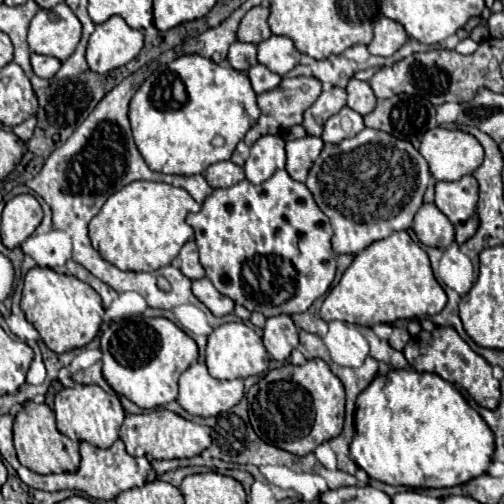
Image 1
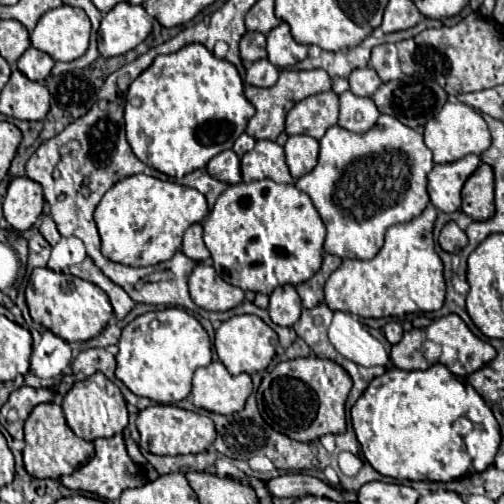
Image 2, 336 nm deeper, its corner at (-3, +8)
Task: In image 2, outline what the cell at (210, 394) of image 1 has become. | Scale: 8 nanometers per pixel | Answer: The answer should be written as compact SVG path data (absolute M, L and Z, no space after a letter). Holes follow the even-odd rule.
M211 362L209 366L195 370L189 398L197 408L217 414L233 414L243 408L251 390L249 374L233 376L221 362Z

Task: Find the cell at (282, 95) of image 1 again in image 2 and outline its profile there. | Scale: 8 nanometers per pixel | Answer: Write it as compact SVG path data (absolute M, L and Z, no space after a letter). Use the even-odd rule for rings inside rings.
M281 70L279 80L271 88L257 88L257 86L247 86L245 96L247 100L255 106L255 116L249 120L247 134L255 140L277 140L277 136L285 130L285 116L289 108L303 98L311 94L319 94L331 90L331 78L323 70L309 70L309 72L295 72L295 70Z

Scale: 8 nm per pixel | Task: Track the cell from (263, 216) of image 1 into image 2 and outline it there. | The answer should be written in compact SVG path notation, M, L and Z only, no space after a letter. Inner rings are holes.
M265 178L265 180L253 180L249 184L239 182L227 186L227 190L217 198L209 218L203 222L203 228L205 228L203 240L207 250L211 252L217 274L225 282L241 290L251 290L255 294L259 292L271 294L277 286L285 284L297 286L311 280L321 270L323 264L325 224L317 208L313 206L311 198L291 182L283 184Z

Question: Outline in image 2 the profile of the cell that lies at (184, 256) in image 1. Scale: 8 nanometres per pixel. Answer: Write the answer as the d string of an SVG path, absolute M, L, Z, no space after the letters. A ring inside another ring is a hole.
M193 224L185 236L183 236L183 254L195 262L205 262L209 260L209 250L203 244L203 226Z

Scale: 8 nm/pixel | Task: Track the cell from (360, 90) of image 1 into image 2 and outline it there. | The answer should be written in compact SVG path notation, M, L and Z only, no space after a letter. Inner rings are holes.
M361 68L361 70L351 72L349 84L351 84L349 90L355 96L373 96L373 92L381 86L381 78L377 76L373 68Z

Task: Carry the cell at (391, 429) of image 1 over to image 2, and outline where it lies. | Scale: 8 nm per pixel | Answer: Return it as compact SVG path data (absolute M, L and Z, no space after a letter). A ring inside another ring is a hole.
M433 364L427 370L387 370L383 376L375 378L363 392L363 396L351 410L351 418L367 462L379 474L397 480L449 482L467 476L469 470L471 474L483 472L493 464L501 442L499 424L491 408L471 384L459 380L443 364Z

